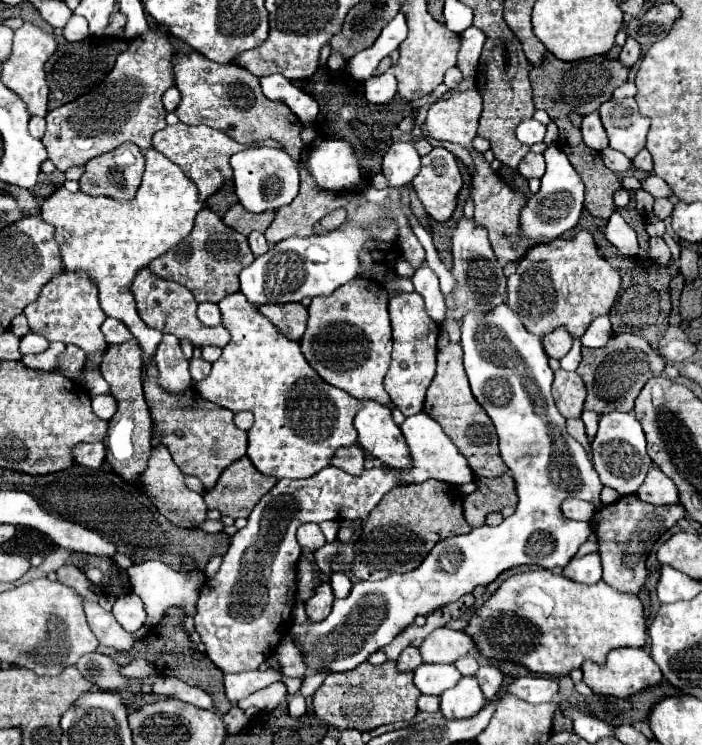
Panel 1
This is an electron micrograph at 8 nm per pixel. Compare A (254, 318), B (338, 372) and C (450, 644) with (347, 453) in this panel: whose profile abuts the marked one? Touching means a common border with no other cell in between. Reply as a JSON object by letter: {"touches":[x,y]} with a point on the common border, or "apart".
{"A":{"touches":[340,448]},"B":"apart","C":"apart"}

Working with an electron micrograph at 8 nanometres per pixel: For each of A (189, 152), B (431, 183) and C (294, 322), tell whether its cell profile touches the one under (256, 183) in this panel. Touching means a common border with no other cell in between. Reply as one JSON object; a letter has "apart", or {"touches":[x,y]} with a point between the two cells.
{"A":{"touches":[231,157]},"B":"apart","C":"apart"}

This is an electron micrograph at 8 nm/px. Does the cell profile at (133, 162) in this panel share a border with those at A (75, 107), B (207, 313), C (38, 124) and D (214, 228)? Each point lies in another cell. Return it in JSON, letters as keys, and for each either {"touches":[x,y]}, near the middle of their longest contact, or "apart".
{"A":{"touches":[113,149]},"B":"apart","C":"apart","D":"apart"}

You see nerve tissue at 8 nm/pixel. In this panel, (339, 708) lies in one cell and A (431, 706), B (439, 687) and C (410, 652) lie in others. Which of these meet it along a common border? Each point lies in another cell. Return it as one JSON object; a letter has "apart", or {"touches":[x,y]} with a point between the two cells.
{"A":{"touches":[417,701]},"B":{"touches":[414,684]},"C":{"touches":[400,670]}}

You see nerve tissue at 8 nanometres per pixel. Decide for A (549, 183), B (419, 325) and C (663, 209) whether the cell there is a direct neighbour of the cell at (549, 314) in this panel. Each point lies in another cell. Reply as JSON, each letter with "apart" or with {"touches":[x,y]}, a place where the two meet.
{"A":{"touches":[548,240]},"B":"apart","C":"apart"}

